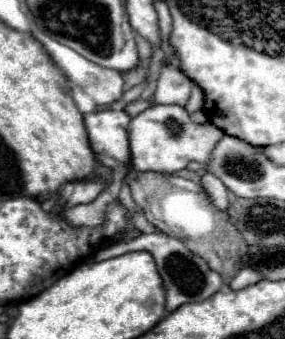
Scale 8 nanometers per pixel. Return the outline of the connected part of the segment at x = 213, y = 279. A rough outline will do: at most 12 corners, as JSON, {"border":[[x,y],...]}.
{"border":[[166,233],[104,247],[102,261],[152,253],[166,287],[166,309],[204,301],[222,277],[184,241]]}

